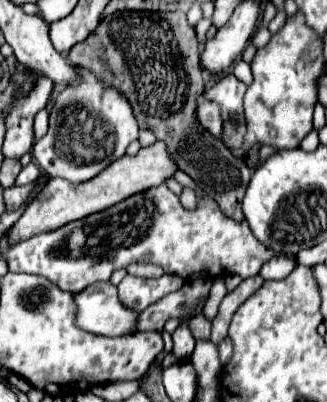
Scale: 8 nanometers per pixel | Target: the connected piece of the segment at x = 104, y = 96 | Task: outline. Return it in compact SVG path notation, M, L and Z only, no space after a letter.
M79 68L77 72L83 76L83 84L65 88L55 96L49 112L49 132L35 142L33 156L51 178L59 176L71 182L85 182L121 158L129 142L137 138L139 128L129 102L119 92L103 88L89 70Z

